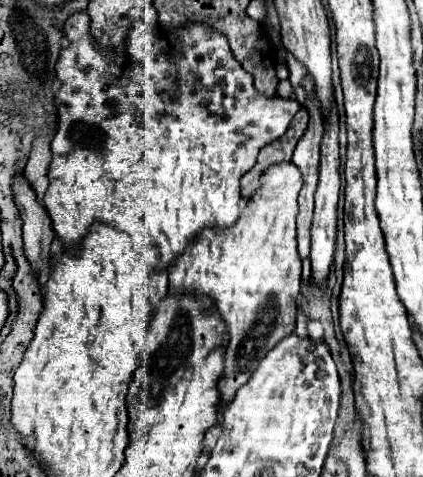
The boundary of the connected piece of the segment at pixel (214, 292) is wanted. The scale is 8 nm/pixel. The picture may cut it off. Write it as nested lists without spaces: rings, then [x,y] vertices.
[[[281,161],[281,163],[275,163],[271,165],[269,169],[265,169],[261,173],[261,185],[259,189],[251,195],[249,201],[245,201],[243,209],[241,209],[241,215],[239,215],[239,221],[227,229],[205,229],[203,233],[199,233],[199,237],[195,237],[195,241],[189,245],[189,249],[183,249],[183,253],[179,257],[175,257],[171,269],[169,269],[169,291],[171,293],[195,293],[195,295],[209,295],[211,299],[215,299],[217,303],[217,309],[231,333],[231,339],[229,339],[229,347],[227,347],[227,355],[225,355],[225,373],[221,375],[219,379],[219,391],[221,391],[221,399],[223,401],[231,401],[233,395],[237,393],[237,389],[241,385],[247,383],[247,379],[251,377],[251,373],[255,371],[255,367],[259,365],[261,357],[265,357],[265,353],[277,345],[283,337],[287,337],[293,329],[295,329],[295,313],[297,313],[297,297],[299,297],[299,283],[301,283],[301,257],[297,253],[297,237],[295,237],[295,219],[297,219],[297,197],[299,197],[299,191],[301,191],[301,171],[297,169],[295,163],[291,161]]]

